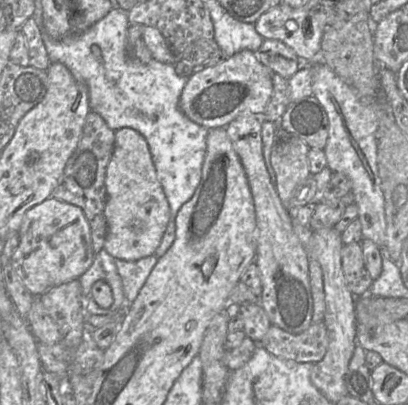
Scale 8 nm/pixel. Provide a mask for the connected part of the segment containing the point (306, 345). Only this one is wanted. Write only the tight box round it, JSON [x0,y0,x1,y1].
[257,323,328,363]

